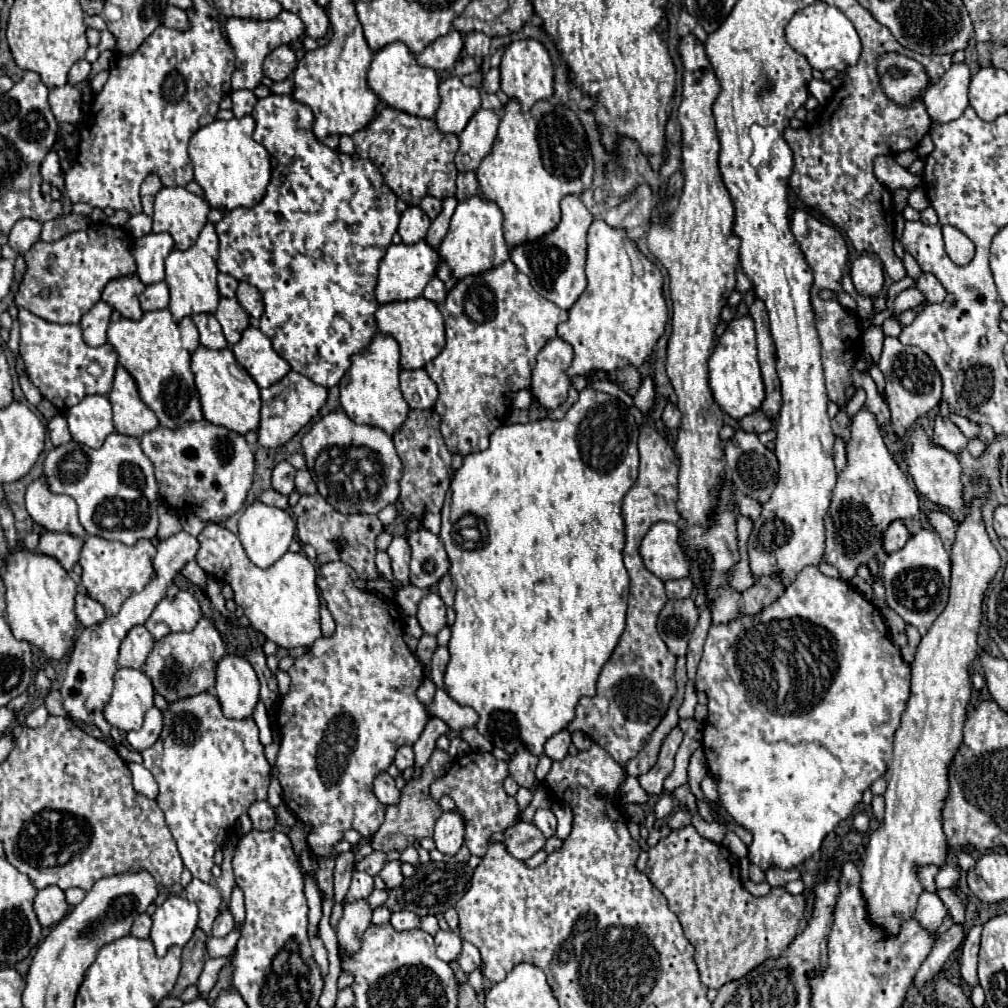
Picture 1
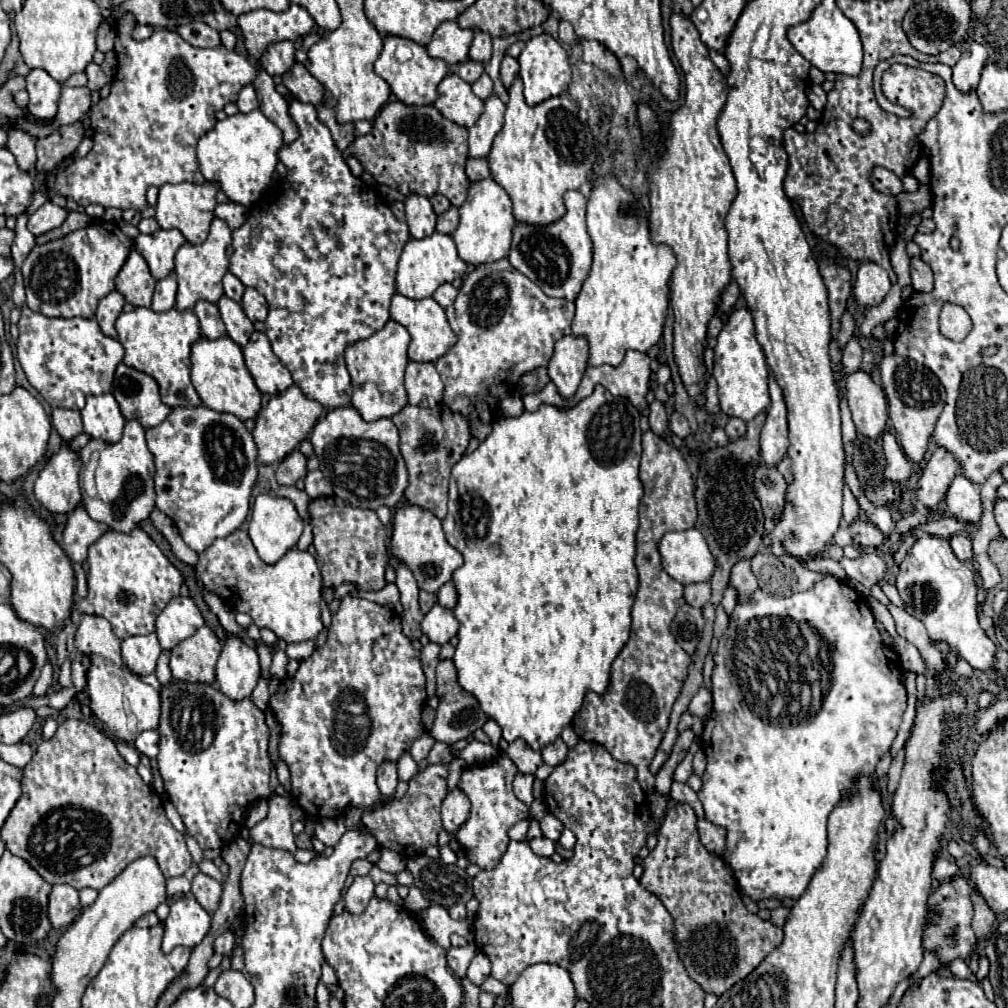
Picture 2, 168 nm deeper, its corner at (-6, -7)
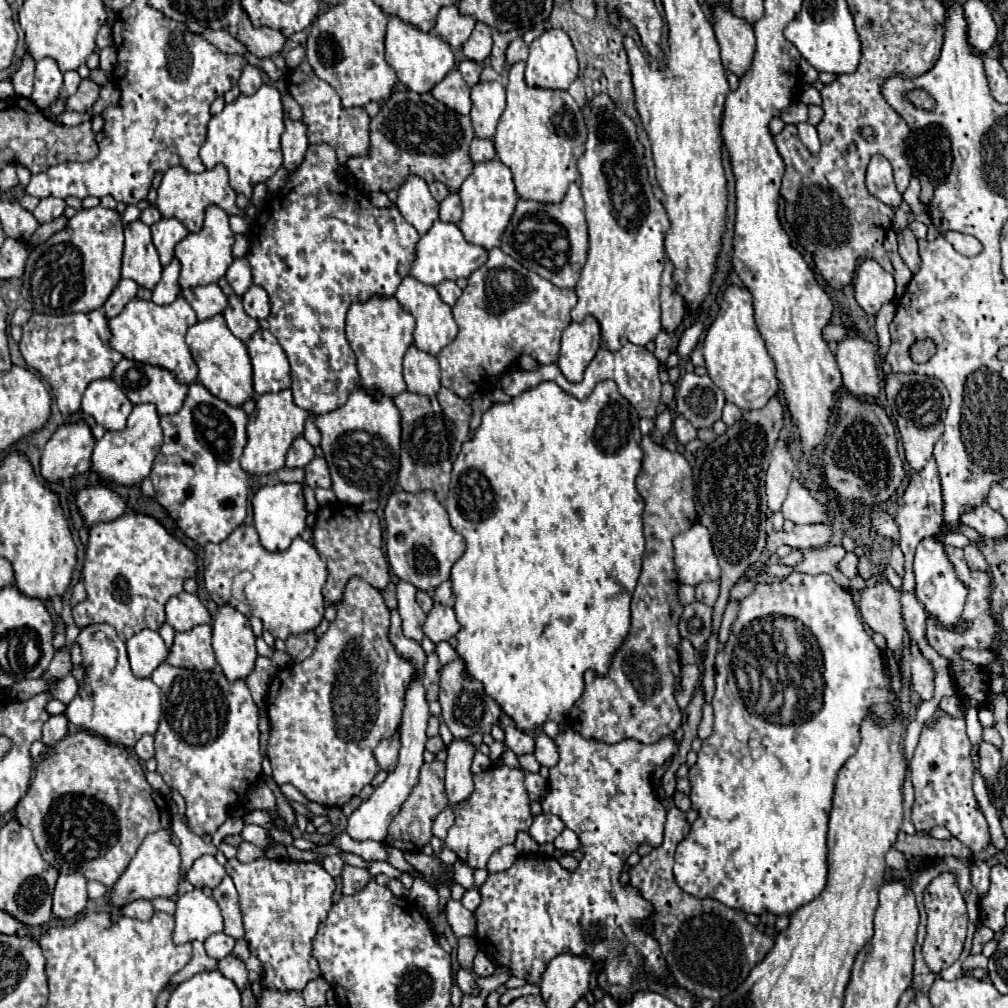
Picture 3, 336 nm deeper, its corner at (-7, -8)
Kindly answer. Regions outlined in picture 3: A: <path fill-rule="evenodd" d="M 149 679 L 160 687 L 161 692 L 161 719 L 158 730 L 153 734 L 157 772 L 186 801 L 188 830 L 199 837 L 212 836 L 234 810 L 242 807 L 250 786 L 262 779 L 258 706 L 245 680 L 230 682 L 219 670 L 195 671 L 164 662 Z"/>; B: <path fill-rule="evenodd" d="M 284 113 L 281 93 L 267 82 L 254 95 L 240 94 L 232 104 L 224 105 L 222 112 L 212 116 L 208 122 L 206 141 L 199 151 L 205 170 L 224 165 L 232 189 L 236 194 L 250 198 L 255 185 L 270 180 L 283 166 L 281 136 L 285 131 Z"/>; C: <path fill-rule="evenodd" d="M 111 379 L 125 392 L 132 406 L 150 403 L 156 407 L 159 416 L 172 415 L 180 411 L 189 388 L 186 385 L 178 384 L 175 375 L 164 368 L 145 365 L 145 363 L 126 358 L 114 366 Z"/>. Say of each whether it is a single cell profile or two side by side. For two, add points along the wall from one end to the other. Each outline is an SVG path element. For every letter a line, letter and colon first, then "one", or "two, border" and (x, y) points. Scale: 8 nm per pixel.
A: one
B: one
C: one

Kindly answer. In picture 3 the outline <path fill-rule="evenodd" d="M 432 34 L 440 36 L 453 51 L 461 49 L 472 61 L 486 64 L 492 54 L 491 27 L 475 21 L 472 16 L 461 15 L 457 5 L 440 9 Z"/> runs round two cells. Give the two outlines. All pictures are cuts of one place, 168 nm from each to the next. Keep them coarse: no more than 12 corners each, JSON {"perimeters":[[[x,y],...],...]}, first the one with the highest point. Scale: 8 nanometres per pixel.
{"perimeters":[[[457,5],[438,12],[432,34],[453,51],[464,48],[476,23]],[[476,23],[461,48],[466,58],[488,63],[491,27]]]}

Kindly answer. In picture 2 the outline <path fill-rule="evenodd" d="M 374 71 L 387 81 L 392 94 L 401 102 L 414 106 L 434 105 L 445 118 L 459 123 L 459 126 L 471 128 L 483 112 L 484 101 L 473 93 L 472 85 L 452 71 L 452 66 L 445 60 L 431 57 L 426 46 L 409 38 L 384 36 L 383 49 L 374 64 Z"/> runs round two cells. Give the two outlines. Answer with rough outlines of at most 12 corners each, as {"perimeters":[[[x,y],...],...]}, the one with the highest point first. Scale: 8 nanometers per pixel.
{"perimeters":[[[383,37],[374,71],[401,102],[434,105],[452,71],[427,47]],[[455,71],[437,87],[434,106],[452,122],[471,128],[484,101]]]}

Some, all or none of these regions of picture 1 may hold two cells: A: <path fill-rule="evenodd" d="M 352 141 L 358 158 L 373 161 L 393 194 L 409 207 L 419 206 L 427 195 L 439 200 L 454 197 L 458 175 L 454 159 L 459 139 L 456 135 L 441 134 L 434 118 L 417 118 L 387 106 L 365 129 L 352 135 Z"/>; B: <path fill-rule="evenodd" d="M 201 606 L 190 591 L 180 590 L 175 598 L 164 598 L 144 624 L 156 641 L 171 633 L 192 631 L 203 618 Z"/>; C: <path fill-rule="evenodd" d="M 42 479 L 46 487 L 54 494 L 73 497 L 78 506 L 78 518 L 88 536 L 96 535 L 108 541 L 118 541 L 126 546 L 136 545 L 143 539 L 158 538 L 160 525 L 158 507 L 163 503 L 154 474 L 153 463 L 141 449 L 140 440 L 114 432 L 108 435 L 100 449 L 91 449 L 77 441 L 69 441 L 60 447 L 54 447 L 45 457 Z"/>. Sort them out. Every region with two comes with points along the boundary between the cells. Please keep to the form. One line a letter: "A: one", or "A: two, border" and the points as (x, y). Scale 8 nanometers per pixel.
A: one
B: one
C: one

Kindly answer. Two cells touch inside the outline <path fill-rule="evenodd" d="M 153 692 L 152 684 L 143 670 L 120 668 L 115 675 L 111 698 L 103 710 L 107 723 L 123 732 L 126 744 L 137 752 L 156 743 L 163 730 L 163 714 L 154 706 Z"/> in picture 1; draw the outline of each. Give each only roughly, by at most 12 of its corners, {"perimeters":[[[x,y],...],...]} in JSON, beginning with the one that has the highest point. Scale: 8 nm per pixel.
{"perimeters":[[[118,669],[105,720],[139,731],[154,706],[143,670]],[[153,706],[139,731],[125,742],[140,752],[156,743],[163,730],[163,714]]]}

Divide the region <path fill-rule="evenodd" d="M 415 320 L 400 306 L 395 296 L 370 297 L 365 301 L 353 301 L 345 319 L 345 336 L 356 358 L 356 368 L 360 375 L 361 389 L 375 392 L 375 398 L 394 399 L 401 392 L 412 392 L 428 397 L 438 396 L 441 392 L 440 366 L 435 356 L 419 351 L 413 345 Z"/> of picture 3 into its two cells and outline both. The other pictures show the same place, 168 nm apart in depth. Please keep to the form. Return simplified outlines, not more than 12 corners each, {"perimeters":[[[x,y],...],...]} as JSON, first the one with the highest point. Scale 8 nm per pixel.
{"perimeters":[[[395,296],[353,301],[345,336],[361,389],[406,392],[415,320]],[[413,344],[404,354],[408,392],[428,397],[441,392],[435,356]]]}

